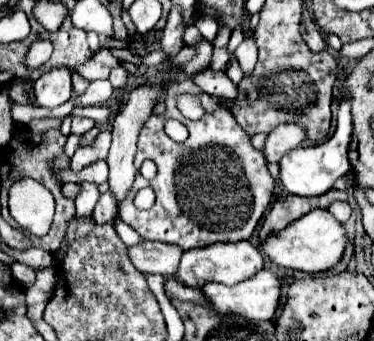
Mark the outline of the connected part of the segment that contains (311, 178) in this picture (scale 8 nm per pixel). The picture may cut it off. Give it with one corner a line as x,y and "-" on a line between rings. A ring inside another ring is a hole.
341,104
339,108
339,124
335,134
317,144
317,146
301,146
295,150
289,150
279,166
281,166
281,184
285,186
287,192
297,194
297,196
319,196
321,192
327,192
335,186
337,178
341,178
343,174
347,174
351,170
351,162
349,162
349,142
351,142
351,116
349,116
349,108
347,104

